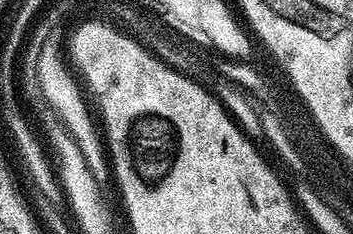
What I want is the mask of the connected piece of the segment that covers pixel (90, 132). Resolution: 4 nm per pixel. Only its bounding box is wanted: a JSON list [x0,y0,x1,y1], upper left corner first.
[37,32,111,183]

